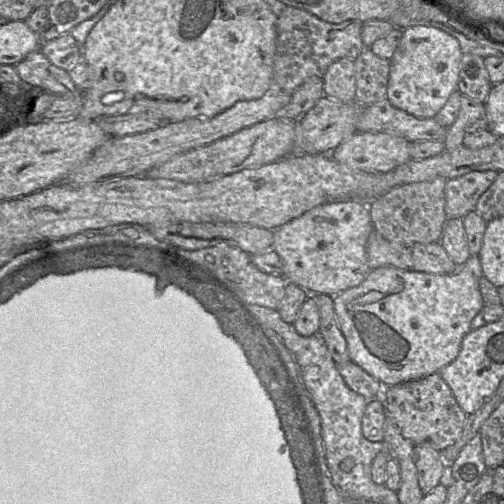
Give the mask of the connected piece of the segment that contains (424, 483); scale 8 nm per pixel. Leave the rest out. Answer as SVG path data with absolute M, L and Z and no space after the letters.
M431 445L414 447L414 462L417 468L419 486L423 494L428 494L440 484L444 463L440 451Z

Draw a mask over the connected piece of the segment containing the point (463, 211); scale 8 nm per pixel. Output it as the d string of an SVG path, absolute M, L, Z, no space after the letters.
M472 171L463 176L448 179L445 184L445 213L447 220L463 219L474 211L480 196L495 181L498 172Z

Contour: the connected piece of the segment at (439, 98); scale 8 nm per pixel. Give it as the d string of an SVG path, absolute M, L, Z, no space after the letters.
M413 26L403 30L401 41L390 59L388 101L396 108L418 118L434 118L457 90L463 53L456 38L429 26Z

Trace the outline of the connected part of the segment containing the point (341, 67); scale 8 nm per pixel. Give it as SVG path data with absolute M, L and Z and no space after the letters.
M340 58L331 63L323 75L323 83L325 96L341 102L355 102L354 60Z

